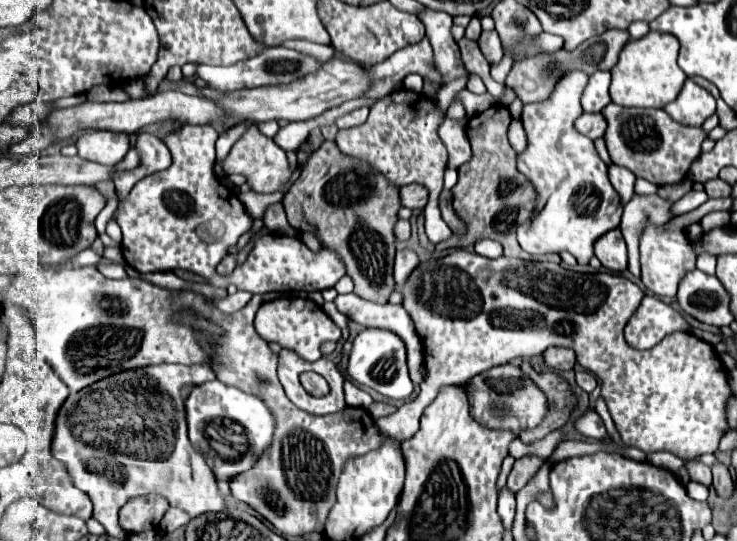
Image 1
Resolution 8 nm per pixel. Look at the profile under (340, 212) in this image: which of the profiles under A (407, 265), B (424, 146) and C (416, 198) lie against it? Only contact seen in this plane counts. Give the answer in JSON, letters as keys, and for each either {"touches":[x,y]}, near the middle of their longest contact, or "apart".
{"A":{"touches":[392,266]},"B":{"touches":[368,163]},"C":{"touches":[399,197]}}

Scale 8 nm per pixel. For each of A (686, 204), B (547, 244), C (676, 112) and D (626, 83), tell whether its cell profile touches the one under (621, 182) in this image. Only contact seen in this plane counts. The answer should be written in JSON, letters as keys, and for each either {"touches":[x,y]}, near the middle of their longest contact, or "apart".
{"A":"apart","B":{"touches":[612,185]},"C":"apart","D":"apart"}

